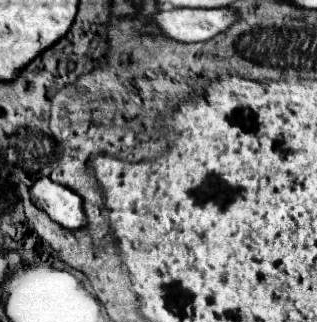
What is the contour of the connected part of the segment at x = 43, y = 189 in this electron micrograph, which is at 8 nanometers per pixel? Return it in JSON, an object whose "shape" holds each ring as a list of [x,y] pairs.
{"shape":[[[40,178],[30,188],[30,196],[34,206],[48,212],[48,216],[68,230],[82,228],[84,222],[84,208],[78,194],[70,188],[56,184],[50,178]]]}

